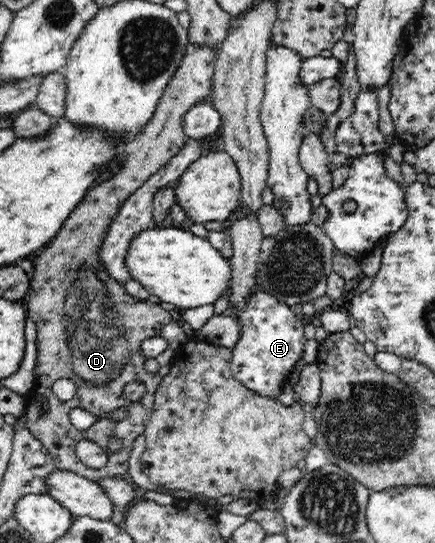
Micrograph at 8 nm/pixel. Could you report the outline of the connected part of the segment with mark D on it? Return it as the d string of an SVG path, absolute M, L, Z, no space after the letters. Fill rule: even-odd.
M190 39L187 41L180 65L172 74L171 80L166 84L162 97L154 108L152 118L142 127L136 137L125 143L124 151L128 155L126 155L126 162L120 173L109 181L95 186L86 197L86 201L72 213L72 217L68 217L68 221L64 223L60 233L56 234L56 239L47 243L38 257L33 257L31 284L23 302L27 317L35 323L37 329L37 363L35 386L28 396L29 404L24 413L25 428L44 444L49 456L54 460L55 467L60 471L72 472L97 482L102 481L102 479L116 478L117 475L124 475L128 472L132 441L139 433L145 431L150 416L156 409L154 397L160 379L158 379L158 375L148 375L148 370L146 371L144 366L147 357L142 354L141 345L149 337L160 336L163 327L172 321L172 315L170 311L164 310L160 304L130 295L122 282L114 282L114 278L108 274L106 266L100 265L103 262L99 252L106 235L108 235L108 229L110 229L113 219L118 215L118 211L122 209L122 205L156 173L159 173L158 171L162 167L166 167L174 157L177 157L185 149L188 137L184 132L183 119L188 113L188 109L209 100L212 93L212 77L214 69L216 69L217 54L216 48L208 43L196 44ZM58 379L70 379L77 385L77 393L74 399L62 403L58 397L54 397L52 387L54 387L54 381L58 381ZM136 381L144 385L146 395L139 402L132 404L123 396L124 387L128 383L136 383ZM122 406L125 406L129 411L124 420L119 422L108 420L108 418L100 418L99 421L94 420ZM110 439L118 439L120 448L112 450ZM82 440L93 441L106 451L108 463L104 467L100 469L89 468L80 461L75 447L76 443Z

